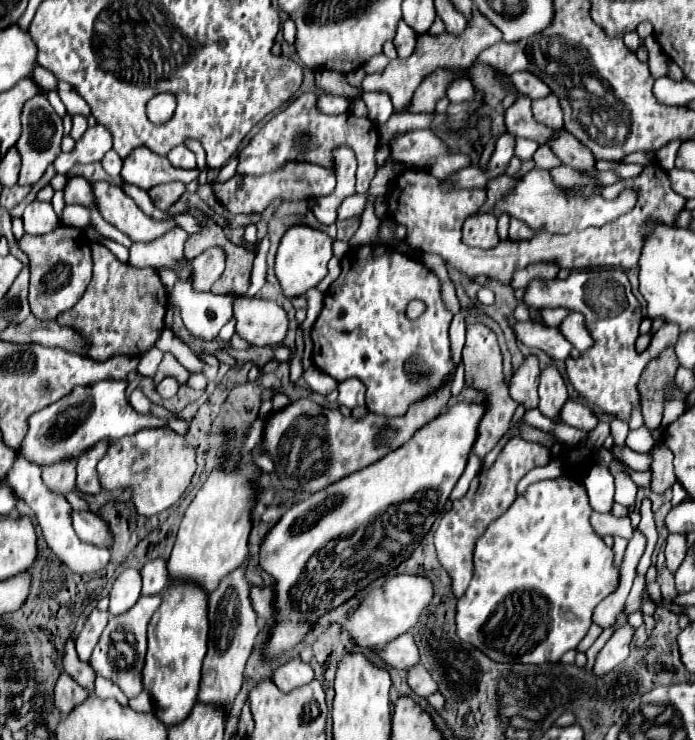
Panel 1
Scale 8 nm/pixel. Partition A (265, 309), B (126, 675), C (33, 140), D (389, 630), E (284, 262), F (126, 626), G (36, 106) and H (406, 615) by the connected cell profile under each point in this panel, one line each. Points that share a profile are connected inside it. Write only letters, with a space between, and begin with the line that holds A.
A
B F
C G
D H
E

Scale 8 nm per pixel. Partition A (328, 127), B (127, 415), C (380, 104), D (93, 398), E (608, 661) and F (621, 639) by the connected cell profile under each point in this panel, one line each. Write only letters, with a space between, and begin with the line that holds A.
A
B D
C
E F

